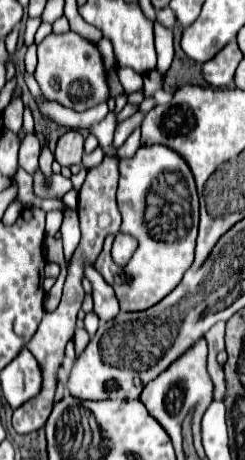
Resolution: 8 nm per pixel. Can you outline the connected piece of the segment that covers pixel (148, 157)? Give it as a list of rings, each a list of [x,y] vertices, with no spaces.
[[[139,147],[135,157],[121,159],[121,177],[117,189],[117,205],[123,215],[121,233],[129,233],[139,241],[127,267],[119,269],[111,261],[113,235],[105,239],[105,247],[95,261],[95,269],[115,289],[121,311],[145,311],[169,295],[193,265],[199,201],[193,175],[187,163],[169,147]]]

